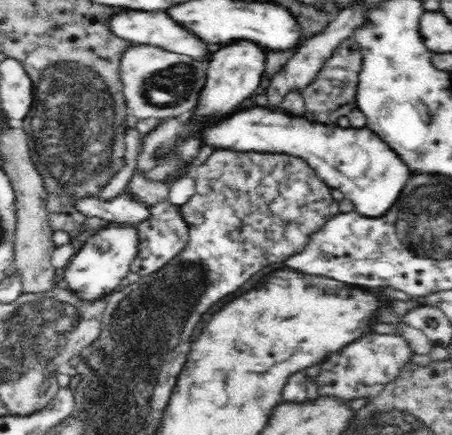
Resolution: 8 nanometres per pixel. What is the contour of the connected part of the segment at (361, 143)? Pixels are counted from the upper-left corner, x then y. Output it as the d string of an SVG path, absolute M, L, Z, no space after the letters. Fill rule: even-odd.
M269 107L235 112L204 130L204 146L235 152L270 152L296 155L331 189L337 188L363 217L383 217L403 192L412 173L401 157L369 127L340 127L309 122Z

